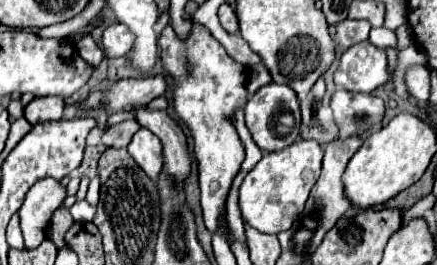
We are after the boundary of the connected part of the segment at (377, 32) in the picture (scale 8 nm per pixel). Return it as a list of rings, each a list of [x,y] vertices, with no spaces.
[[[377,27],[377,29],[371,29],[369,41],[371,41],[375,47],[381,47],[381,49],[395,47],[395,33],[389,31],[389,29],[385,29],[385,27]]]

